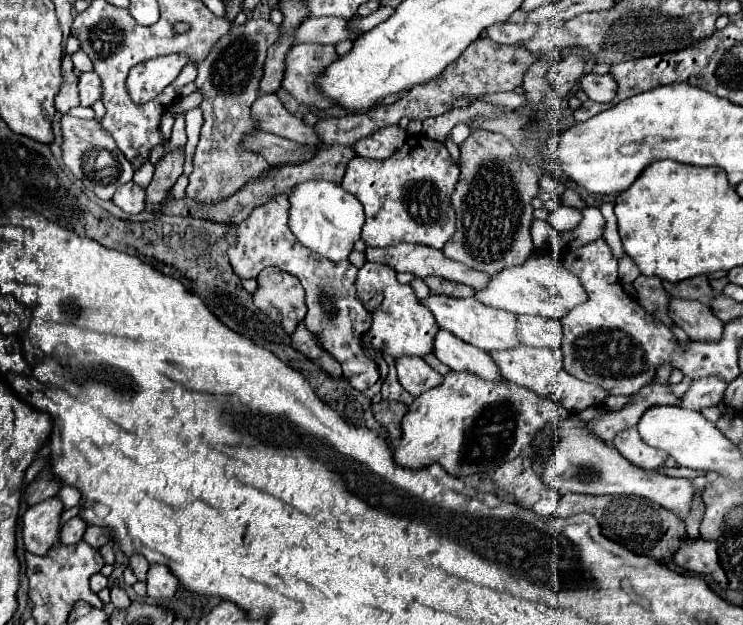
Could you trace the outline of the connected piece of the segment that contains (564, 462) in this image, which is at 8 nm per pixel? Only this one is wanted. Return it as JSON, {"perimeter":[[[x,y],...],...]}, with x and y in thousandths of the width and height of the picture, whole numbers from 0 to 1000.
{"perimeter":[[[770,664],[764,674],[751,677],[746,683],[732,686],[721,702],[732,702],[732,696],[740,686],[751,686],[756,693],[754,712],[748,718],[732,718],[721,741],[732,754],[732,773],[743,779],[748,789],[789,789],[789,792],[856,792],[875,798],[878,805],[902,814],[915,830],[923,830],[931,802],[939,792],[939,782],[929,766],[907,766],[883,754],[861,750],[845,734],[840,734],[824,712],[813,712],[808,702],[802,702],[791,686],[789,677],[783,677],[775,664]]]}

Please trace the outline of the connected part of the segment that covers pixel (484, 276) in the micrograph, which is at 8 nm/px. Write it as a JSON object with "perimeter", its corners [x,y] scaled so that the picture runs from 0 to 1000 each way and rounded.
{"perimeter":[[[541,389],[541,392],[533,392],[533,395],[517,395],[517,398],[509,398],[509,395],[495,395],[493,398],[493,414],[495,418],[506,418],[506,421],[514,421],[514,424],[522,424],[528,427],[533,437],[555,437],[565,446],[573,446],[573,443],[595,443],[595,446],[603,446],[603,450],[611,450],[611,453],[622,453],[622,456],[630,456],[635,459],[638,466],[646,466],[657,456],[657,450],[662,446],[657,437],[646,437],[641,430],[630,430],[624,421],[616,421],[616,418],[608,418],[603,411],[595,408],[595,402],[587,402],[581,395],[565,395],[565,392],[552,392],[552,389]]]}

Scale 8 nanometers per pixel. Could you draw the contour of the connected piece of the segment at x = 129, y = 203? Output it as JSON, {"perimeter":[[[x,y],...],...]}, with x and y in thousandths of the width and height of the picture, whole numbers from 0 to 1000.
{"perimeter":[[[180,290],[159,299],[156,309],[153,309],[153,315],[151,315],[151,322],[153,322],[167,341],[178,341],[178,344],[194,338],[194,331],[197,331],[194,318],[197,318],[194,302],[186,299]]]}

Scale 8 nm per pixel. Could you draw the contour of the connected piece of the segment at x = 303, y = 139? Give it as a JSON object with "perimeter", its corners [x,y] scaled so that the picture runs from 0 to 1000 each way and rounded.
{"perimeter":[[[371,149],[350,152],[339,168],[339,187],[350,197],[353,210],[377,216],[382,222],[390,222],[406,232],[431,229],[431,219],[425,216],[423,203],[415,203],[406,197],[406,190],[390,184],[382,174],[382,168],[377,168],[377,158],[371,155]]]}

